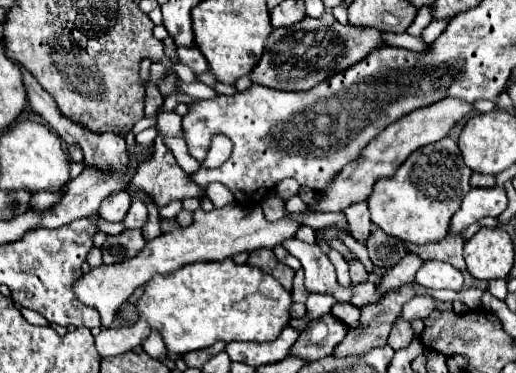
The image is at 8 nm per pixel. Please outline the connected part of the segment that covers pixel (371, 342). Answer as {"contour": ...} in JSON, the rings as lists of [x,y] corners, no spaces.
{"contour":[[[404,285],[400,287],[400,293],[388,293],[378,305],[362,307],[362,327],[348,331],[344,341],[336,345],[334,355],[364,355],[374,347],[384,347],[402,305],[412,297],[412,285]]]}

